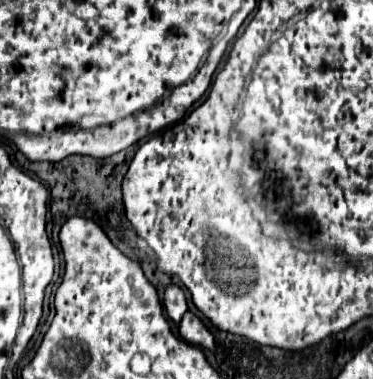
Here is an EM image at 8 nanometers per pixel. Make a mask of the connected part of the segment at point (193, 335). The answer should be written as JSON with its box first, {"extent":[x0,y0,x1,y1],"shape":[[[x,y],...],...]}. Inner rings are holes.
{"extent":[179,312,215,350],"shape":[[[191,312],[185,314],[185,318],[181,320],[179,324],[179,334],[183,340],[195,344],[195,346],[201,346],[201,348],[207,348],[207,350],[215,350],[215,340],[213,340],[213,334],[205,328],[205,324]]]}

